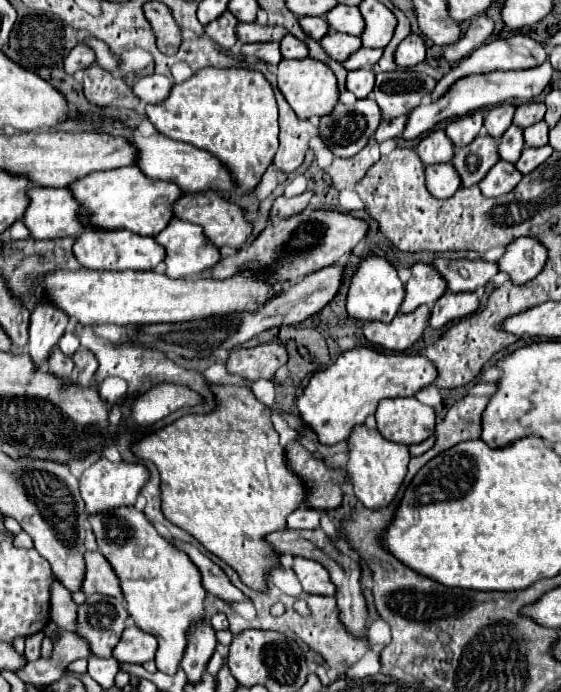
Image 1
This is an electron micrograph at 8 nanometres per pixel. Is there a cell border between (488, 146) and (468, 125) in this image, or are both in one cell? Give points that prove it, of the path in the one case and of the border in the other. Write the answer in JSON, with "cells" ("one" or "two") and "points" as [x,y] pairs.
{"cells":"two","points":[[456,149],[472,144],[472,141],[475,141],[476,137],[483,131]]}

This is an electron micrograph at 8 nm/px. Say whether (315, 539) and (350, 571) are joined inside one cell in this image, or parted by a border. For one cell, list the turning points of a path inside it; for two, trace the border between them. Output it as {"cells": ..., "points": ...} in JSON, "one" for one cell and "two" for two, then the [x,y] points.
{"cells":"one","points":[[348,568]]}

